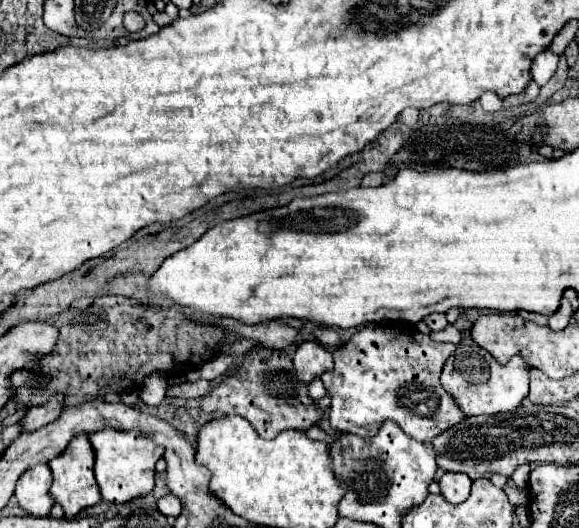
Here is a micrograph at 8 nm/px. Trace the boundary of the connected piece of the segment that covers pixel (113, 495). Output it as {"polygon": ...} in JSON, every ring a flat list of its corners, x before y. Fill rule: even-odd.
{"polygon":[[103,428,89,436,89,442,95,450,95,478,101,490,103,500,113,504,129,502,137,496,145,496,155,486,155,462,163,456,163,446,157,446,151,438,131,430,119,432]]}

